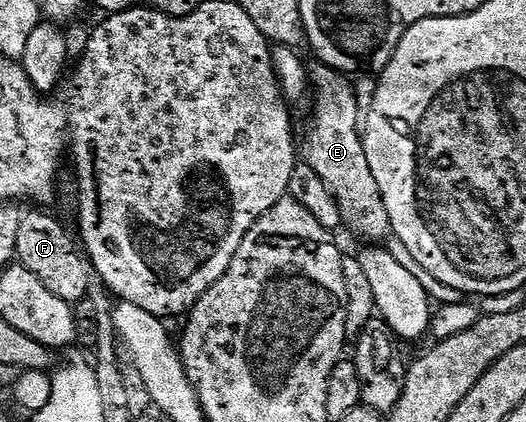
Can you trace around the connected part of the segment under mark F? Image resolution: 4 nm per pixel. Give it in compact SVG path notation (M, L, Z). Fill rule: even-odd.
M24 212L21 232L17 235L17 261L33 271L33 275L37 275L37 279L41 279L41 283L53 291L53 295L72 303L87 300L91 266L81 252L72 230L70 233L53 214Z

